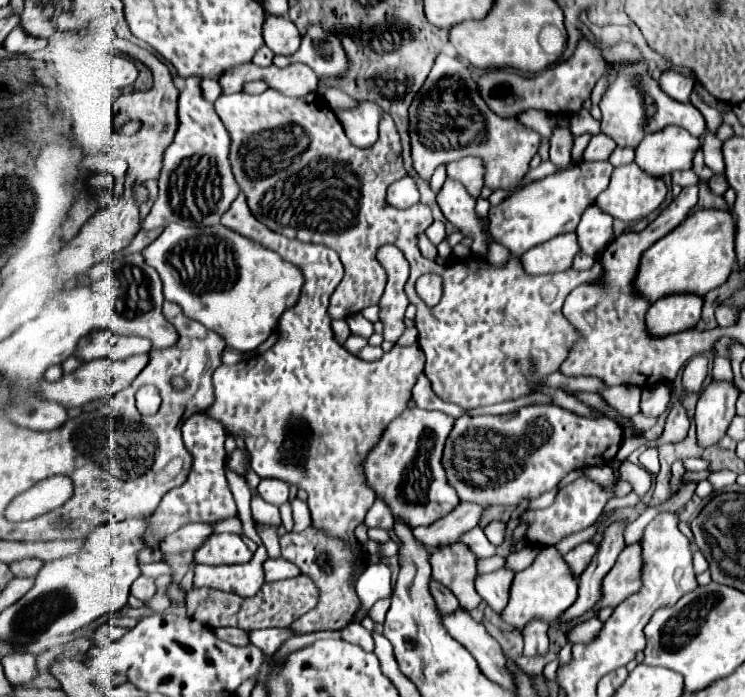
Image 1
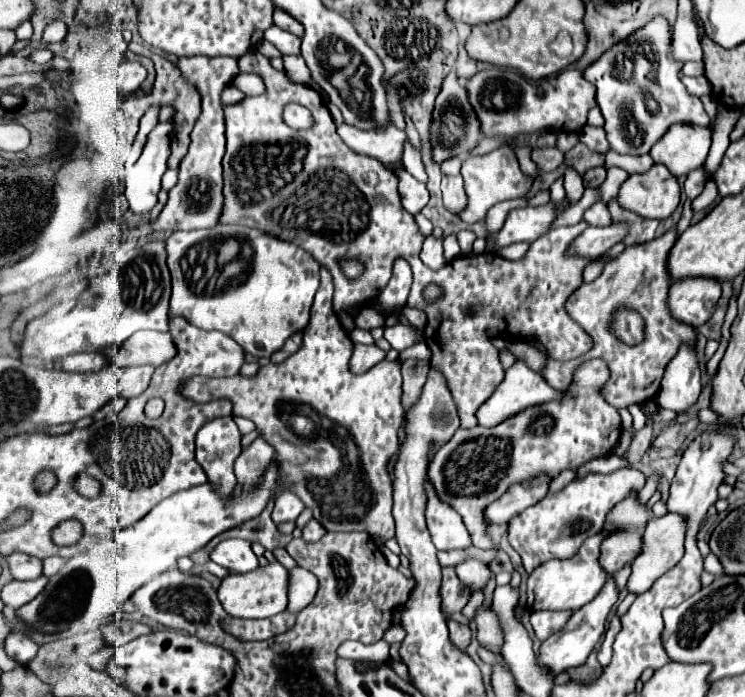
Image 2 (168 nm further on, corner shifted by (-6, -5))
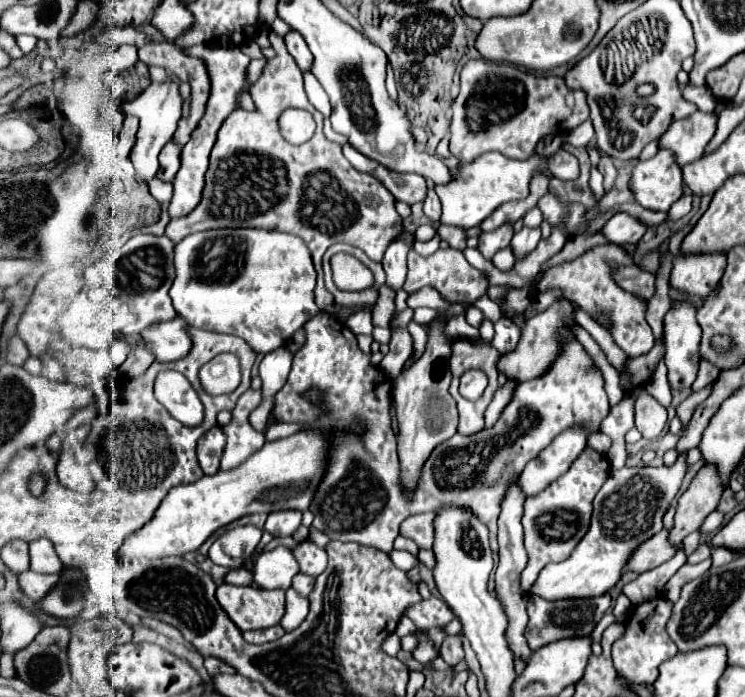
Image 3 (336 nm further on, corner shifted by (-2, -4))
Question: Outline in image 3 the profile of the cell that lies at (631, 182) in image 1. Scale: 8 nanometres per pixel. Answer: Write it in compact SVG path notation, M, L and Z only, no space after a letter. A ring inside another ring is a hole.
M660 148L656 152L656 156L652 156L650 160L640 160L634 168L632 180L630 180L630 188L634 192L636 202L646 208L646 210L654 210L654 212L666 212L680 196L682 196L682 170L680 166L674 162L674 154L666 148Z

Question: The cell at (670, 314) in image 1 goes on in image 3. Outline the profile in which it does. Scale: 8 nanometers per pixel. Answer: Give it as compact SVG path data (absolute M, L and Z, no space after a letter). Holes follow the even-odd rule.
M678 254L670 272L670 284L684 294L708 296L726 268L726 254Z

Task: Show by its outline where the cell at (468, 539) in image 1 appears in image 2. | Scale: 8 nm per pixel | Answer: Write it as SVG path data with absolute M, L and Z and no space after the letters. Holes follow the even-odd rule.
M426 477L426 521L428 531L432 535L432 543L438 551L452 551L452 549L468 549L472 545L470 533L462 523L462 517L450 507L442 503L438 495L434 495L434 485L430 477Z

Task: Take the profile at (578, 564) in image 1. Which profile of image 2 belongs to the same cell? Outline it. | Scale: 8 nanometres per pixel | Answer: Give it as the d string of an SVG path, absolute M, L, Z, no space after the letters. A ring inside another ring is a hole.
M626 531L602 541L599 562L606 572L608 569L608 573L616 573L624 563L640 553L640 535L640 531Z

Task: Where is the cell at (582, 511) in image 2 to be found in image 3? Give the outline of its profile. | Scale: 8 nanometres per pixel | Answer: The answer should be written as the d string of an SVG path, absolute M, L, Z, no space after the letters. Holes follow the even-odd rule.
M586 448L580 454L580 458L574 460L574 464L568 468L566 474L554 480L540 494L526 498L522 522L524 522L524 544L528 550L528 566L522 572L522 590L526 592L530 590L544 564L562 562L572 554L576 544L588 532L592 516L592 500L608 476L610 476L610 462L606 454L598 454L596 450Z

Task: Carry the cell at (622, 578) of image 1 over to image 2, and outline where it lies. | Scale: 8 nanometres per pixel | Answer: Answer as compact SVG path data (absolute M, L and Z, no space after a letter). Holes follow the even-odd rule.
M666 513L664 517L650 519L650 523L646 525L644 535L642 535L642 551L632 561L632 575L626 583L628 593L634 593L634 595L646 593L652 587L652 583L656 583L666 571L670 571L682 559L682 555L684 555L684 531L686 531L686 525L684 525L684 519L680 515Z

